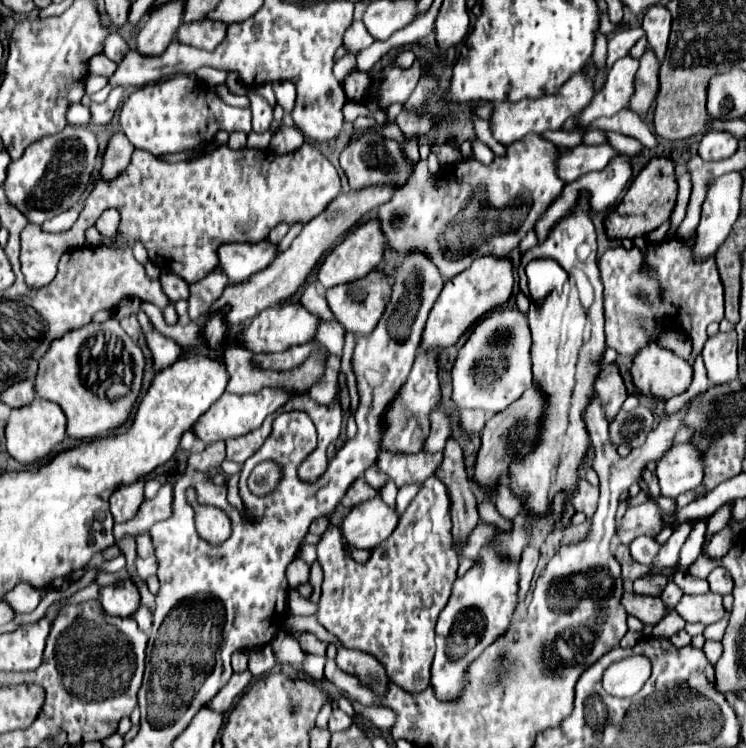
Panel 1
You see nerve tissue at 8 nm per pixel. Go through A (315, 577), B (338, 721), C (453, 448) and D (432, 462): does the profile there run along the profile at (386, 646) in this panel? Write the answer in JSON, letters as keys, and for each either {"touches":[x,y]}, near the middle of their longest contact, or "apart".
{"A":{"touches":[322,581]},"B":"apart","C":{"touches":[450,502]},"D":{"touches":[426,479]}}

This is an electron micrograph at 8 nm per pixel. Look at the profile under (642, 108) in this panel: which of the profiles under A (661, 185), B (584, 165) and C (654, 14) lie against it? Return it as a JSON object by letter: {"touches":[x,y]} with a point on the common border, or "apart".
{"A":"apart","B":"apart","C":{"touches":[654,54]}}

